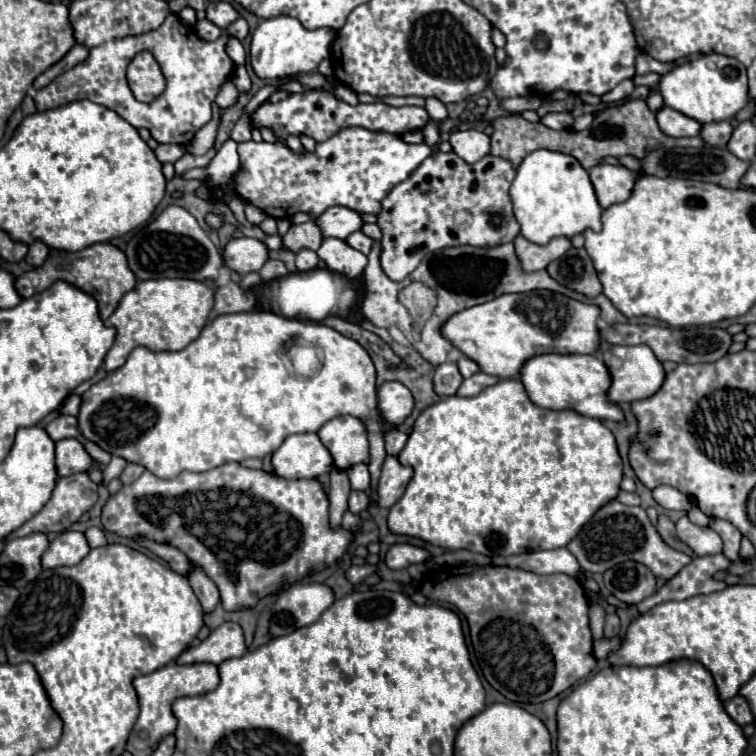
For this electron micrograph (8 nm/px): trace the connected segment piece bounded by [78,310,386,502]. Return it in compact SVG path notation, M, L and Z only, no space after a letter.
M254 310L218 316L180 352L152 352L148 348L132 350L122 368L110 372L82 394L78 430L86 440L98 444L112 456L140 464L158 478L176 478L184 470L204 472L226 462L264 458L272 454L286 436L318 432L328 420L340 414L350 414L360 418L368 430L368 468L372 478L370 502L376 502L378 478L386 458L384 422L376 404L376 370L368 352L356 340L346 338L320 322L288 320L274 312Z

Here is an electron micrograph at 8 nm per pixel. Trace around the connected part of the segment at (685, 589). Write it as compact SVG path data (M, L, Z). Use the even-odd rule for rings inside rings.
M722 554L712 556L696 556L692 564L686 564L676 576L664 582L650 598L638 604L640 612L648 612L652 606L668 602L668 600L686 600L692 596L710 594L723 590L727 585L724 581L714 579L718 570L731 565Z

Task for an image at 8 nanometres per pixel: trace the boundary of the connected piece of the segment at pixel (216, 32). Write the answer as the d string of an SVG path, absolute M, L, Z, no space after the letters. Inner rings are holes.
M200 20L194 30L196 30L196 34L198 34L202 40L206 40L206 42L218 40L220 34L222 34L222 30L220 30L216 24L212 24L210 20Z

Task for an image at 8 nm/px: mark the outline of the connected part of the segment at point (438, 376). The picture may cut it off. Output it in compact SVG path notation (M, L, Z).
M440 364L434 374L434 392L438 396L454 396L462 384L462 376L456 364Z

